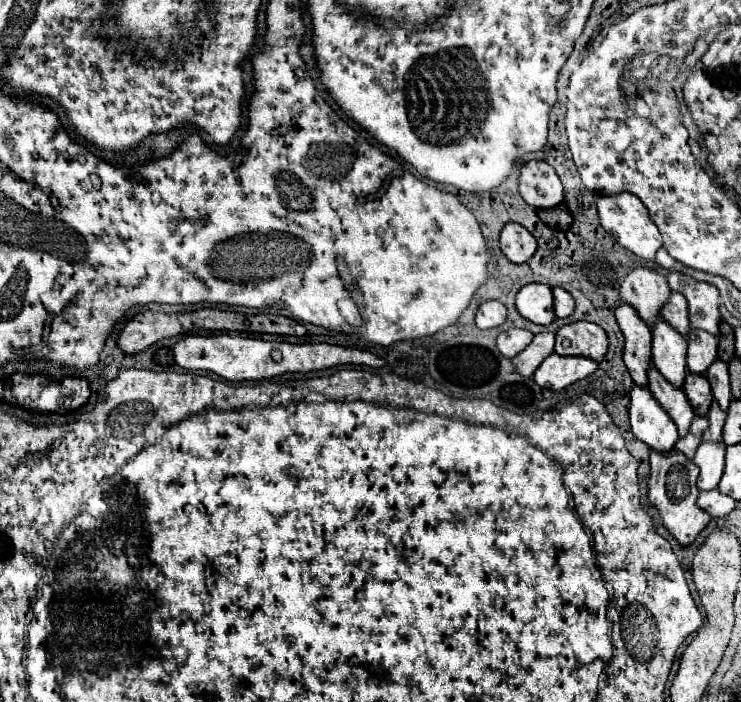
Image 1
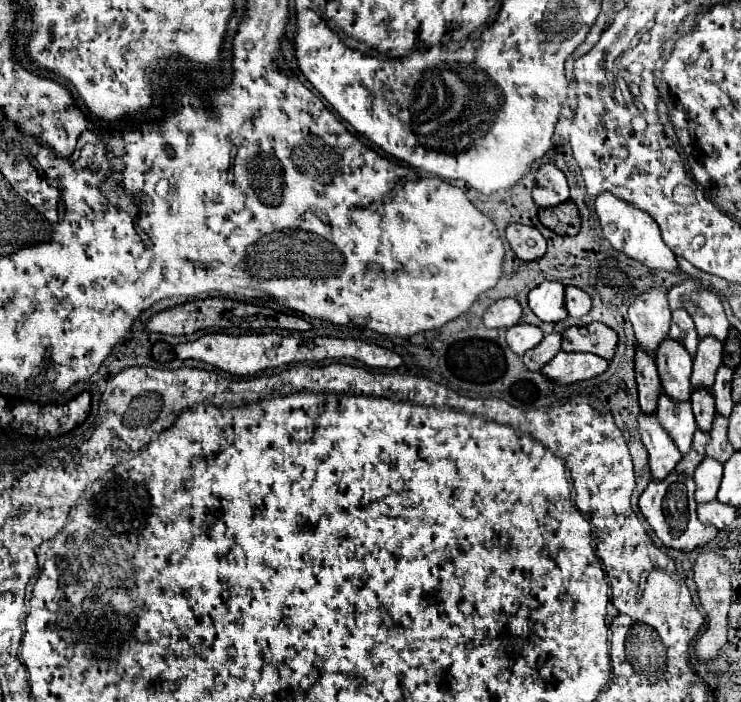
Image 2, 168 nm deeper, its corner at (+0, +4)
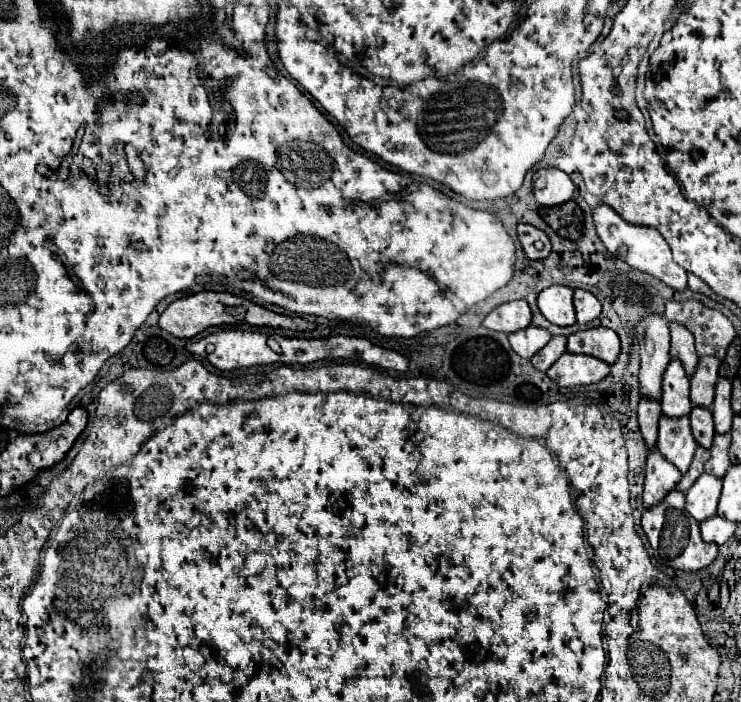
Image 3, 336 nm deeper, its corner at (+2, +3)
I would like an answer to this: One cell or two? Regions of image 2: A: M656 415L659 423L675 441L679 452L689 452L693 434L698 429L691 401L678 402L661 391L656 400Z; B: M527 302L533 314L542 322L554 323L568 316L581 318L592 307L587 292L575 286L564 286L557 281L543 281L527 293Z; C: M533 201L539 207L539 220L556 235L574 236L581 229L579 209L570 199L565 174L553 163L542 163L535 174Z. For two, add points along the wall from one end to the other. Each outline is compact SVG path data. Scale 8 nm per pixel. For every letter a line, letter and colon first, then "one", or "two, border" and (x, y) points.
A: one
B: two, border (566, 286), (563, 289), (563, 300), (568, 315)
C: two, border (569, 199), (567, 198), (553, 206), (539, 208)

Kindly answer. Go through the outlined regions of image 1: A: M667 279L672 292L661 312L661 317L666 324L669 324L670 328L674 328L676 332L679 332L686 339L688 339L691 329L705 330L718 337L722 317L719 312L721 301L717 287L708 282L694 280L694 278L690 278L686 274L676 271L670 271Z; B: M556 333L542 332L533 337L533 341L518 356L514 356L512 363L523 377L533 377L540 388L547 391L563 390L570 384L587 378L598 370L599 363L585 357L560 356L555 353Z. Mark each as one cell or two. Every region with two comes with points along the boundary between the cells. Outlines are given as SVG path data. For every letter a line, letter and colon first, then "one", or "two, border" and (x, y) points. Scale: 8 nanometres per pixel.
A: two, border (672, 291), (677, 291), (686, 300), (689, 325), (692, 328)
B: two, border (554, 353), (551, 353), (536, 368), (533, 376)

